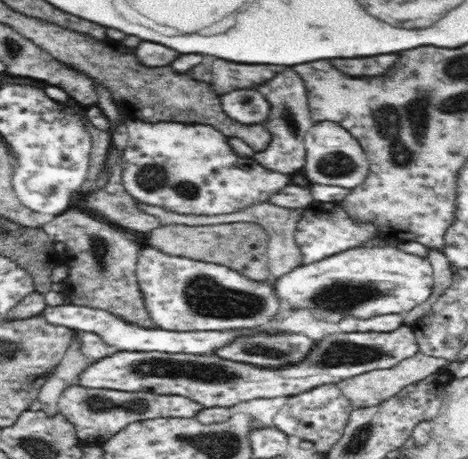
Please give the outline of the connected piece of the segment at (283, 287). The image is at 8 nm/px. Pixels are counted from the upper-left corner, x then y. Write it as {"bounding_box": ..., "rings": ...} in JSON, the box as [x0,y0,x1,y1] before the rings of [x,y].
{"bounding_box":[269,241,433,323],"rings":[[[385,241],[381,247],[363,245],[317,263],[301,265],[299,269],[277,277],[269,287],[283,307],[291,307],[291,311],[307,309],[321,321],[339,323],[345,317],[373,319],[411,311],[429,299],[433,283],[433,265],[429,259],[401,251],[395,241]]]}

